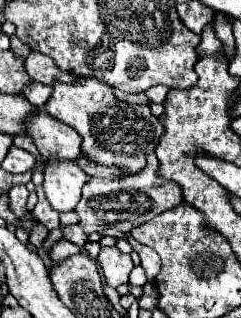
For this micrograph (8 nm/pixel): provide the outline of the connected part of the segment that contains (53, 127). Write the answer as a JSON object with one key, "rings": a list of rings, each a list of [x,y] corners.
{"rings":[[[39,110],[25,124],[27,124],[27,134],[41,150],[43,160],[49,158],[77,160],[83,156],[79,134],[75,134],[75,130],[71,130],[67,124],[51,118],[47,112]]]}

